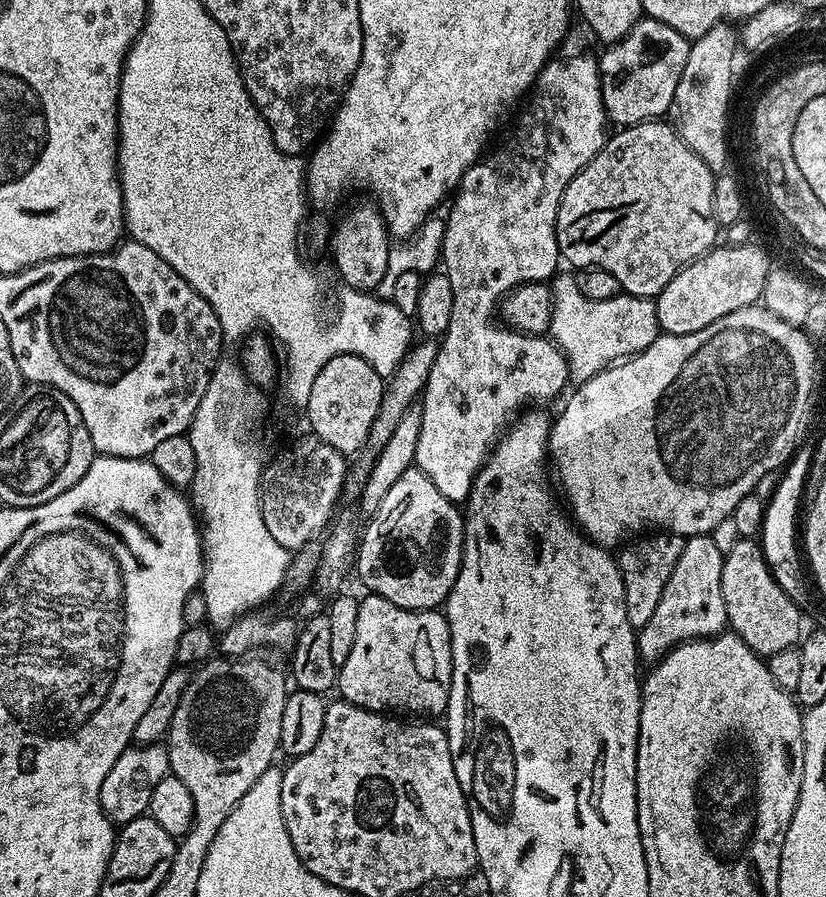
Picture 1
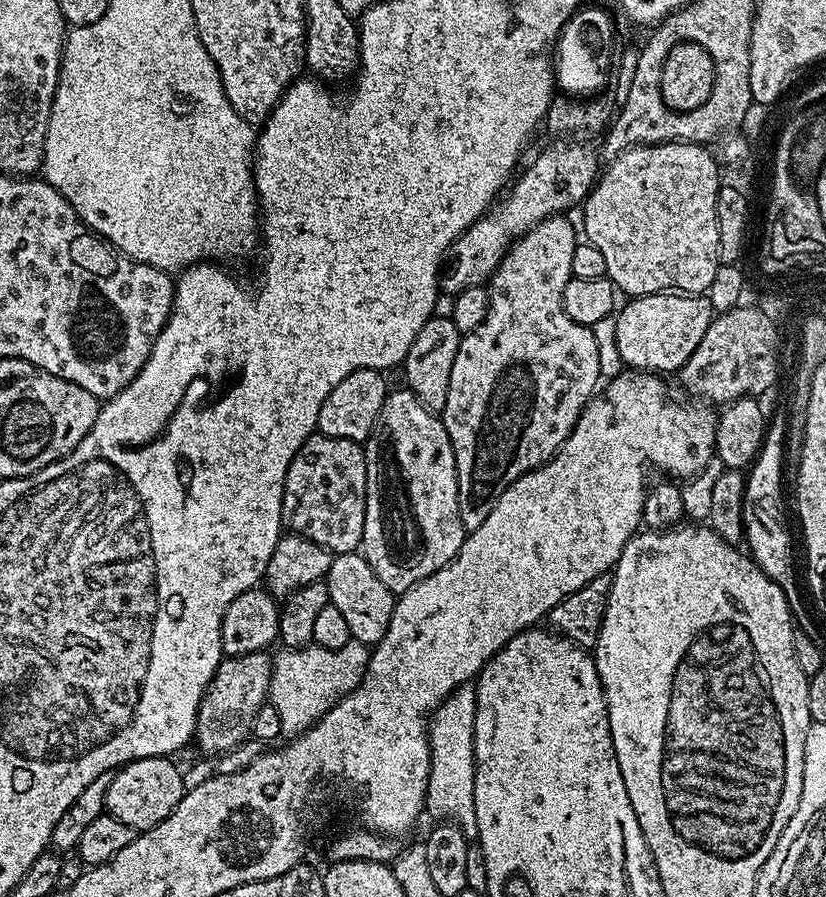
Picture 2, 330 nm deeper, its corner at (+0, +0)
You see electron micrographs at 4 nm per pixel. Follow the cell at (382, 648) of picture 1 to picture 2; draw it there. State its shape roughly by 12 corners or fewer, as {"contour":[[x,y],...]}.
{"contour":[[359,551],[332,557],[328,599],[374,646],[397,597]]}

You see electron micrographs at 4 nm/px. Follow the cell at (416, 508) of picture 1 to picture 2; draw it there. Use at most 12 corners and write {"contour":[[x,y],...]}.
{"contour":[[389,391],[360,548],[404,592],[466,535],[443,419]]}

